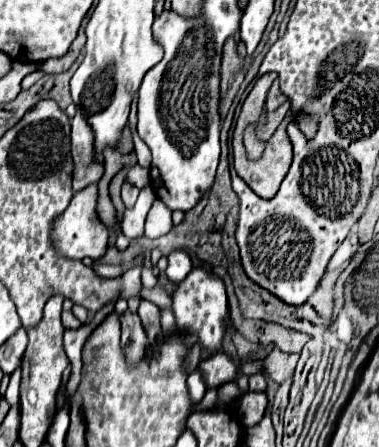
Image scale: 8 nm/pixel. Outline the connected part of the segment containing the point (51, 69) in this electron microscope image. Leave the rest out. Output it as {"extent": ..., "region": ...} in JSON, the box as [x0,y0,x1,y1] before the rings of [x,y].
{"extent":[41,28,85,74],"region":[[[81,28],[79,34],[77,34],[77,38],[75,38],[75,42],[73,42],[73,46],[69,48],[69,54],[65,54],[65,58],[53,58],[53,60],[43,62],[43,64],[41,64],[41,70],[47,72],[47,74],[57,74],[57,72],[67,70],[67,68],[77,60],[79,50],[83,48],[83,42],[85,42],[85,32],[83,32],[83,28]]]}

